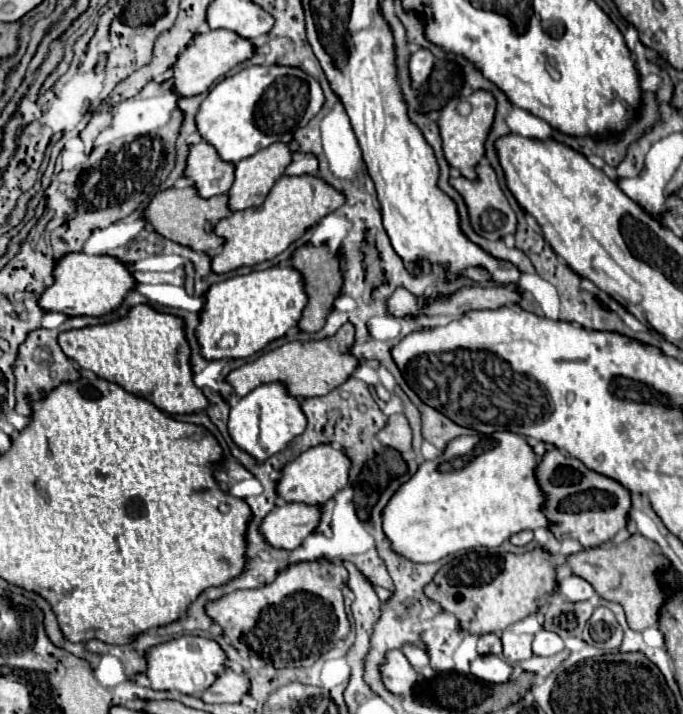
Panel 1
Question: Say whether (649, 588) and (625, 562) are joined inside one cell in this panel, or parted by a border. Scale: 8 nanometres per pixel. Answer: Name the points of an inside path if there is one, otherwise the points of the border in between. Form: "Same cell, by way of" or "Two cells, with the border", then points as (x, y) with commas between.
Same cell, by way of (633, 579)

